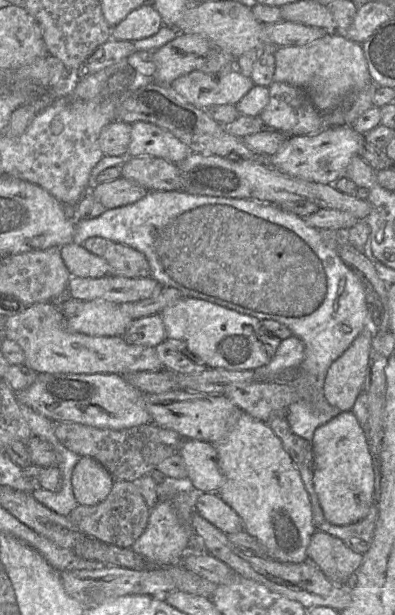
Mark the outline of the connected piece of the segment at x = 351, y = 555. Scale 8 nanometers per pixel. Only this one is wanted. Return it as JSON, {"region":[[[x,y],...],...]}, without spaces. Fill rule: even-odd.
{"region":[[[316,530],[312,535],[307,558],[334,584],[344,585],[363,560],[363,554],[347,547],[342,540]]]}

